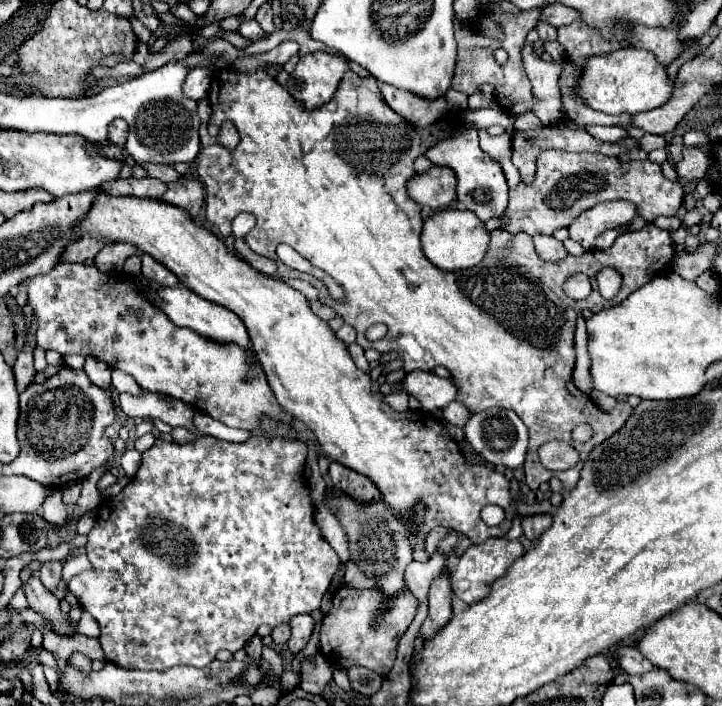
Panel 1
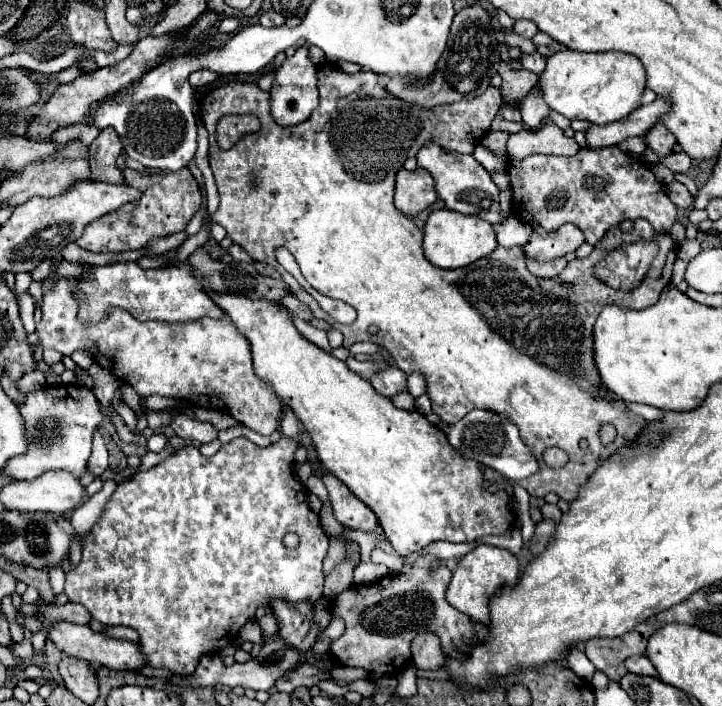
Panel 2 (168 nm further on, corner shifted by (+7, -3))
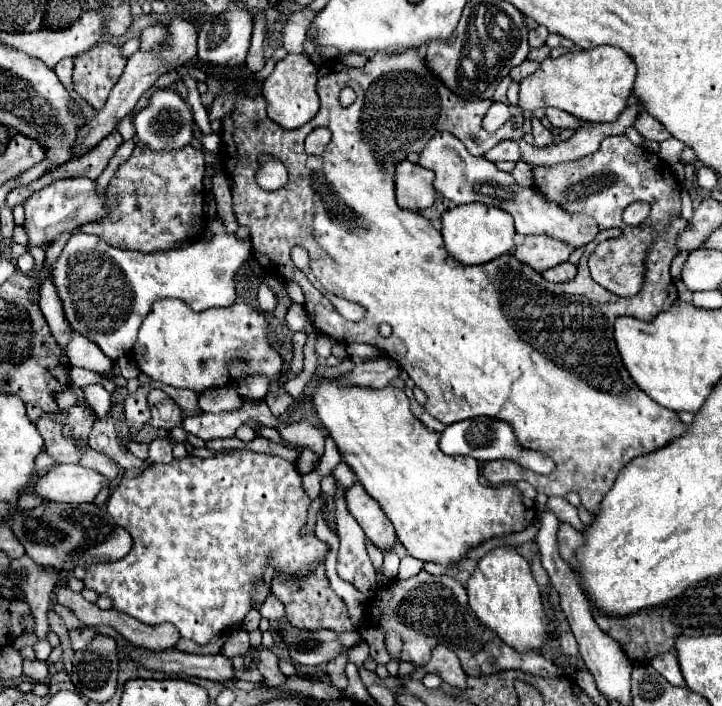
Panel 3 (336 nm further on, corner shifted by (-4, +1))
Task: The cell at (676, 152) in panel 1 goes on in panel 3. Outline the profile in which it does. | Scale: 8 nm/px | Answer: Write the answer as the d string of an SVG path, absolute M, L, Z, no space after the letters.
M642 110L642 112L640 112L640 116L638 116L638 120L636 120L634 128L636 128L636 130L638 130L646 140L664 142L664 140L672 138L672 136L670 136L670 132L666 132L666 128L664 128L660 122L656 122L656 118L654 118L654 116L648 116L648 112L646 112L646 110Z

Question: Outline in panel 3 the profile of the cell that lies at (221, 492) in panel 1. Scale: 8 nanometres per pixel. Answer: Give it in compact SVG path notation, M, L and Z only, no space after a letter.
M224 450L212 458L186 456L172 464L154 464L136 478L122 478L112 490L106 510L132 536L132 550L116 560L86 568L84 586L114 602L114 610L124 612L144 624L170 622L182 638L208 644L214 636L240 628L252 610L252 590L264 578L266 568L286 576L304 576L316 562L324 562L330 546L314 536L314 530L300 534L308 522L310 498L302 488L296 466L280 456L252 450Z

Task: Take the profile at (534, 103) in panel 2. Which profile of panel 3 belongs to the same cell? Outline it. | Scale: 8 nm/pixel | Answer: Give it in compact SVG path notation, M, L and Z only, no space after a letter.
M546 108L546 118L550 120L550 124L554 128L560 128L560 130L566 130L566 128L576 128L578 126L578 120L568 114L568 112L562 112L558 108Z

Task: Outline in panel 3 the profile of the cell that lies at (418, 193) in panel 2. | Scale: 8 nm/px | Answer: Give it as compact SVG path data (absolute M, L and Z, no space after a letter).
M402 160L396 166L396 200L400 208L424 210L434 204L436 190L432 188L434 172Z

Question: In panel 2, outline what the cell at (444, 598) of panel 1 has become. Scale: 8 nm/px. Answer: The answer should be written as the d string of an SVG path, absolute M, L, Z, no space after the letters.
M429 632L415 636L411 652L413 652L413 664L421 670L439 670L445 666L445 654L441 652L441 644L437 642L437 636Z

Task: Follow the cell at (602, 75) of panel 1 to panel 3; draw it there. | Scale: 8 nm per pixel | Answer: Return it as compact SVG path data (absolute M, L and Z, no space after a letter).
M596 46L592 50L576 50L576 52L568 52L560 58L546 58L534 74L526 76L520 82L520 102L518 104L520 104L520 108L530 110L530 112L534 112L536 108L552 106L552 108L570 112L572 116L586 120L586 122L612 122L626 108L628 98L632 96L634 80L636 80L636 64L624 50L614 48L614 46Z

